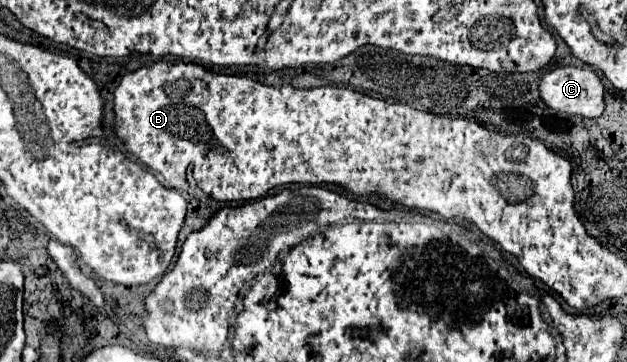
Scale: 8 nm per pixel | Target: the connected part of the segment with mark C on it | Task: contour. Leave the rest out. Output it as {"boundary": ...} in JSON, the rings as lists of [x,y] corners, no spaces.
{"boundary":[[[578,67],[552,69],[540,79],[538,89],[540,89],[542,101],[550,109],[556,109],[556,111],[580,115],[580,117],[588,117],[588,119],[600,117],[604,111],[604,87],[602,87],[600,79],[596,77],[596,73],[590,69],[578,69]]]}

